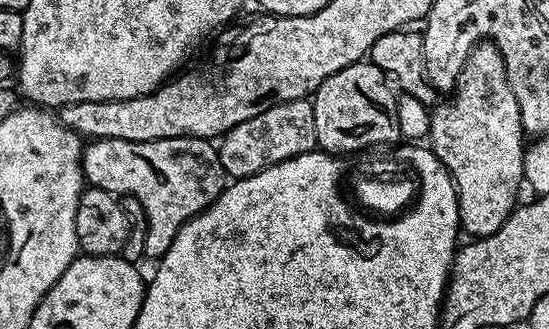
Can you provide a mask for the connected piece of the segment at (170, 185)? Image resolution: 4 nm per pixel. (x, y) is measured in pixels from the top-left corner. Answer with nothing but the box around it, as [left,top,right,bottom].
[84,139,226,261]

